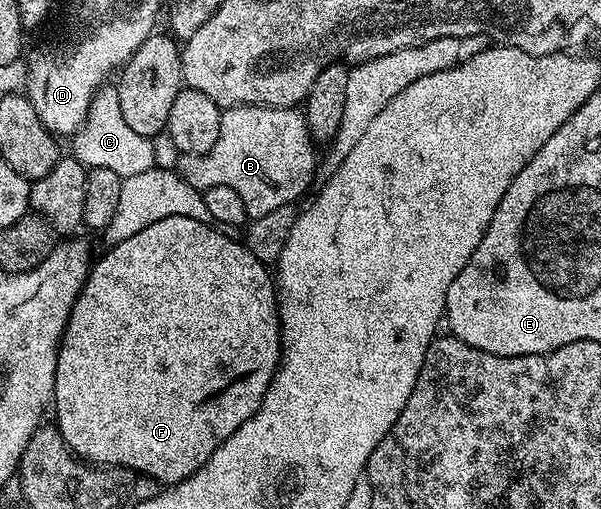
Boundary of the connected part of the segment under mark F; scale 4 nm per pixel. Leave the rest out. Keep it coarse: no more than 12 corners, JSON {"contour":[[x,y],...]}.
{"contour":[[171,215],[92,262],[67,447],[195,475],[281,363],[270,270]]}

